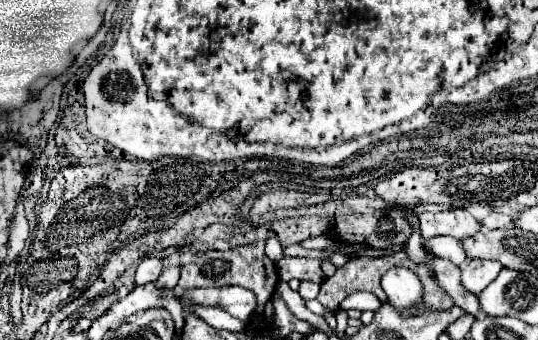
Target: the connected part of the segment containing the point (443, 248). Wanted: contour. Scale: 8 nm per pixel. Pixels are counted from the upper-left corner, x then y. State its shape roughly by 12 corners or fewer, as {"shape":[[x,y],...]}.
{"shape":[[435,237],[425,245],[435,255],[461,265],[467,259],[461,241]]}

